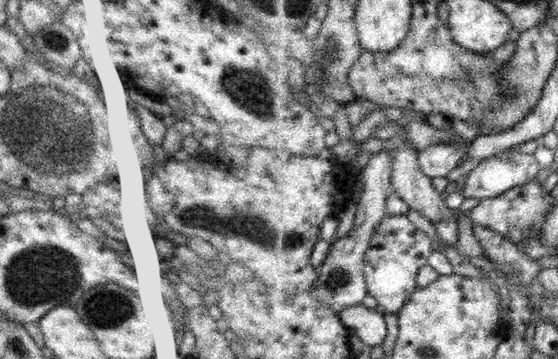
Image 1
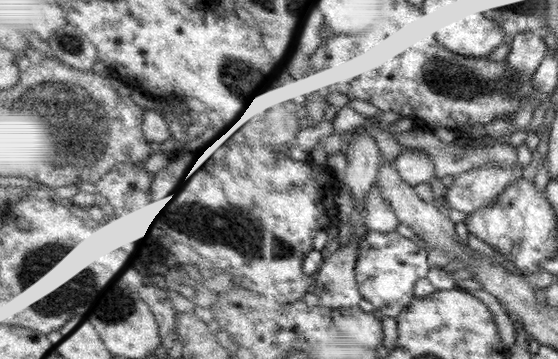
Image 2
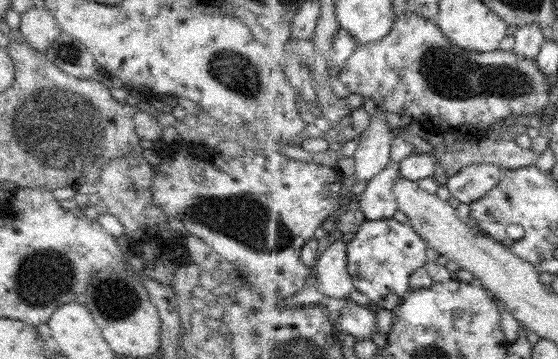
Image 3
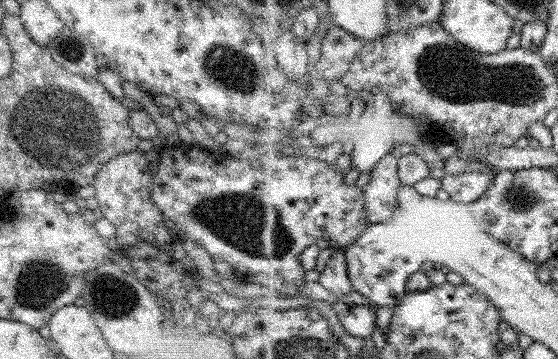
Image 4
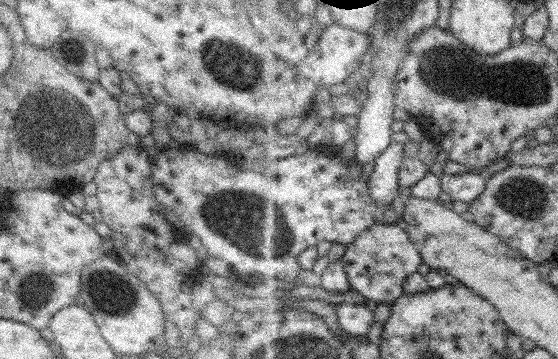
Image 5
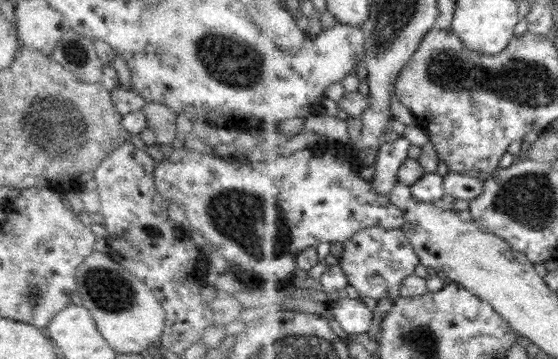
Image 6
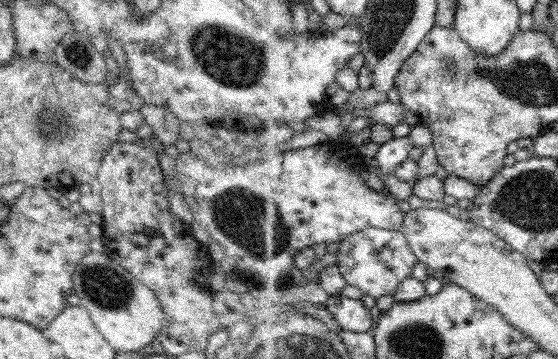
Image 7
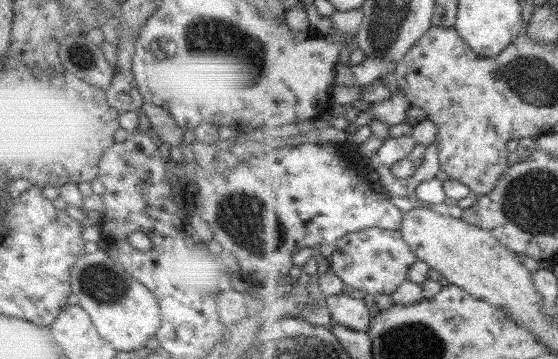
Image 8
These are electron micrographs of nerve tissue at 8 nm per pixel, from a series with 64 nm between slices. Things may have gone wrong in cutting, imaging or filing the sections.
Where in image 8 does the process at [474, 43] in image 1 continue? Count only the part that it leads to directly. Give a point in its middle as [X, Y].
[490, 19]

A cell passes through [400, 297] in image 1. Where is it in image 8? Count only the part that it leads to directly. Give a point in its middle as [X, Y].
[376, 261]

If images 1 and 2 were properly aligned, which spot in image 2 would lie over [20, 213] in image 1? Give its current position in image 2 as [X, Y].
[31, 202]

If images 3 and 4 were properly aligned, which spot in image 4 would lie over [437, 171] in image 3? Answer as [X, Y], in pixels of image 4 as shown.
[435, 172]

